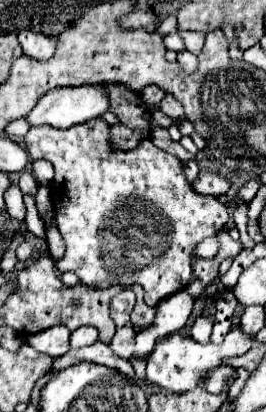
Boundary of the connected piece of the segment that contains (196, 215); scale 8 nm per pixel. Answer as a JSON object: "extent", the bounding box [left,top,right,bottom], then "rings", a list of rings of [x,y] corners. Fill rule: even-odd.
{"extent":[25,116,229,306],"rings":[[[99,116],[95,120],[89,120],[89,122],[83,122],[83,124],[77,124],[77,126],[71,126],[71,128],[53,128],[53,126],[35,126],[27,132],[25,136],[25,148],[29,152],[29,156],[33,160],[49,160],[55,168],[55,178],[49,186],[51,190],[51,200],[53,200],[53,208],[55,208],[55,226],[59,230],[59,234],[63,236],[63,242],[65,242],[65,254],[63,258],[57,260],[57,270],[59,272],[75,272],[79,276],[79,280],[91,288],[109,288],[113,284],[119,284],[119,286],[131,286],[131,284],[141,284],[143,290],[145,290],[145,304],[147,306],[157,306],[163,298],[183,290],[187,284],[189,284],[189,278],[191,278],[191,262],[189,262],[189,256],[193,252],[193,248],[207,236],[215,236],[223,226],[227,226],[229,222],[229,212],[227,212],[227,206],[217,202],[215,196],[201,196],[197,194],[191,184],[187,182],[185,178],[185,172],[183,172],[183,162],[163,150],[159,150],[151,140],[143,140],[135,150],[113,150],[111,146],[111,138],[109,138],[109,124]]]}

